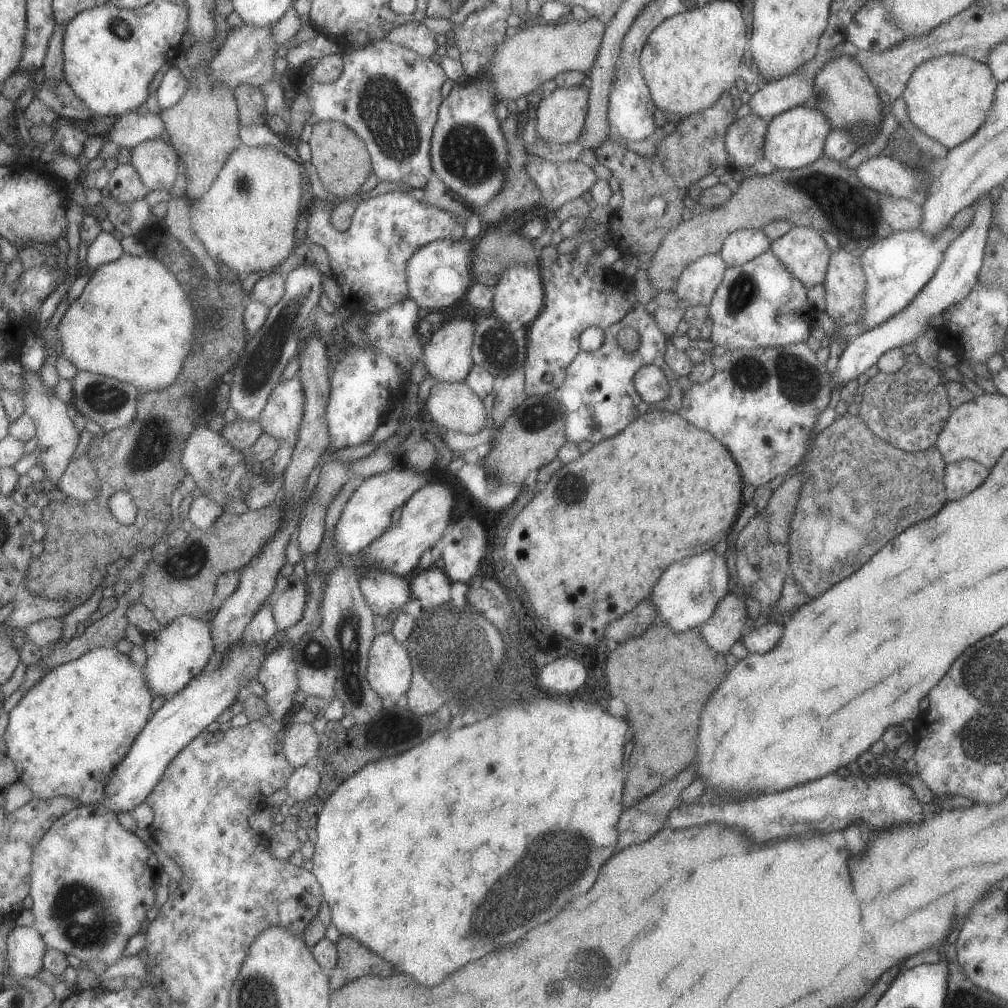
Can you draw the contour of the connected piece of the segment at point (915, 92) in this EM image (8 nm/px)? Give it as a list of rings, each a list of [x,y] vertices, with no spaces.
[[[941,55],[922,62],[910,74],[905,88],[901,91],[910,122],[921,132],[933,138],[946,151],[970,136],[984,123],[994,101],[996,80],[985,62],[976,61],[965,55]]]

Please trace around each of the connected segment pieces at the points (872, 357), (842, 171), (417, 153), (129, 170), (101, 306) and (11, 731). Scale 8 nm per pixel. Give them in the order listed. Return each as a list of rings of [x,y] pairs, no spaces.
[[[988,194],[980,196],[973,203],[976,204],[976,207],[972,214],[972,221],[956,239],[949,243],[949,246],[946,246],[943,260],[939,263],[929,282],[923,285],[923,288],[907,303],[905,308],[856,338],[848,340],[838,358],[836,373],[830,374],[832,389],[835,386],[838,386],[839,389],[847,380],[856,379],[872,364],[876,364],[877,359],[886,350],[912,343],[917,336],[921,336],[927,330],[933,315],[938,315],[945,311],[948,306],[961,302],[967,296],[967,293],[978,280],[987,233],[993,222],[991,220],[991,200]]]
[[[825,155],[814,160],[811,164],[796,169],[773,169],[767,174],[747,175],[733,186],[732,195],[729,200],[719,208],[707,208],[702,213],[694,214],[687,222],[681,221],[675,228],[671,229],[662,238],[655,253],[651,254],[649,265],[648,280],[657,291],[673,291],[677,284],[678,276],[681,271],[694,260],[703,255],[718,254],[725,238],[733,231],[739,229],[761,229],[768,222],[785,220],[789,221],[795,227],[807,227],[821,232],[833,230],[833,224],[825,212],[821,212],[821,206],[813,200],[811,190],[819,188],[817,184],[827,184],[825,178],[849,178],[849,182],[855,182],[857,176],[853,176],[853,170],[843,166],[842,162],[834,161]]]
[[[381,39],[381,42],[375,42],[357,50],[351,50],[349,46],[346,46],[343,48],[343,53],[340,57],[342,60],[342,71],[335,82],[318,83],[313,81],[310,85],[308,99],[313,114],[312,120],[337,121],[348,126],[355,134],[357,134],[357,136],[364,142],[370,158],[371,171],[375,174],[378,181],[381,181],[384,184],[389,181],[402,182],[411,188],[422,189],[427,184],[428,180],[437,177],[433,172],[430,161],[430,138],[433,125],[437,118],[438,106],[442,101],[439,89],[441,88],[441,84],[447,79],[441,65],[433,63],[429,57],[419,56],[416,52],[413,52],[413,50],[409,50],[407,47],[401,46],[400,44],[386,41],[385,39]]]
[[[128,162],[124,165],[118,165],[111,172],[109,183],[107,184],[111,196],[119,202],[135,202],[144,199],[149,194],[149,189],[144,183],[139,171]]]
[[[125,253],[110,263],[98,265],[94,273],[88,278],[81,294],[68,305],[68,308],[56,327],[57,339],[61,343],[59,356],[69,361],[77,371],[89,371],[100,375],[115,377],[123,382],[134,384],[141,392],[164,389],[166,386],[176,382],[180,376],[180,372],[184,368],[184,362],[187,361],[188,356],[192,353],[192,342],[197,336],[197,320],[193,308],[194,304],[191,301],[192,299],[188,295],[188,291],[177,278],[177,275],[172,270],[169,270],[161,260],[157,260],[157,258],[147,254],[136,256]]]
[[[103,647],[96,648],[95,650],[89,651],[86,655],[83,655],[81,658],[75,659],[74,661],[63,663],[58,667],[53,668],[51,672],[37,685],[34,686],[22,699],[21,702],[10,712],[10,725],[6,732],[5,742],[8,744],[8,756],[11,757],[11,760],[15,763],[17,767],[20,780],[32,791],[33,798],[35,799],[45,799],[51,800],[52,798],[57,797],[71,797],[72,799],[82,800],[83,804],[106,804],[108,800],[108,796],[106,795],[106,786],[111,782],[117,767],[121,764],[121,761],[129,754],[129,751],[133,748],[133,743],[137,740],[139,734],[141,734],[145,727],[149,724],[153,713],[153,708],[151,708],[151,704],[153,704],[153,700],[155,700],[154,692],[149,688],[147,679],[146,679],[146,670],[144,667],[139,666],[137,662],[135,662],[129,655],[123,654],[123,652],[119,652],[116,647]]]

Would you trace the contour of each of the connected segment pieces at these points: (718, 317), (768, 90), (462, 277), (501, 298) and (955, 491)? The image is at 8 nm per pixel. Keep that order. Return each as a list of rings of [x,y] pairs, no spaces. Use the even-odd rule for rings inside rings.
[[[767,249],[749,262],[726,267],[709,304],[710,340],[730,349],[767,348],[806,342],[819,312],[807,305],[804,287]]]
[[[789,74],[766,82],[763,88],[751,95],[747,104],[751,114],[767,120],[797,105],[811,107],[815,100],[814,78],[807,78],[803,74]]]
[[[439,239],[416,250],[406,262],[407,298],[413,299],[422,313],[447,308],[466,294],[472,284],[472,242],[474,240]]]
[[[509,265],[493,287],[493,314],[514,326],[529,326],[542,311],[542,280],[531,267]]]
[[[963,459],[944,466],[946,500],[954,501],[976,489],[989,474],[988,468],[973,459]]]

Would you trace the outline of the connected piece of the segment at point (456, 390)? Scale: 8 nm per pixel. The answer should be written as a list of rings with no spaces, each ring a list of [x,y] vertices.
[[[463,380],[454,383],[434,381],[424,402],[431,421],[463,434],[474,434],[485,426],[485,404]]]

